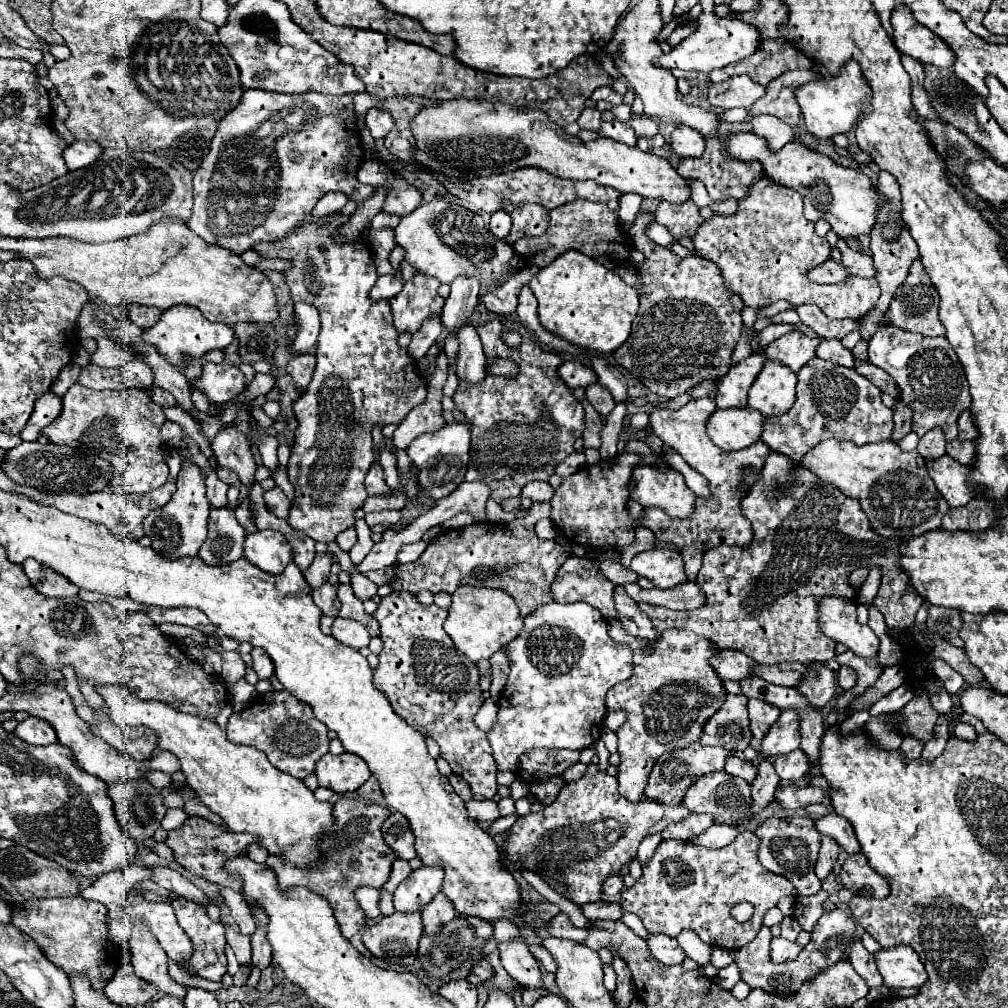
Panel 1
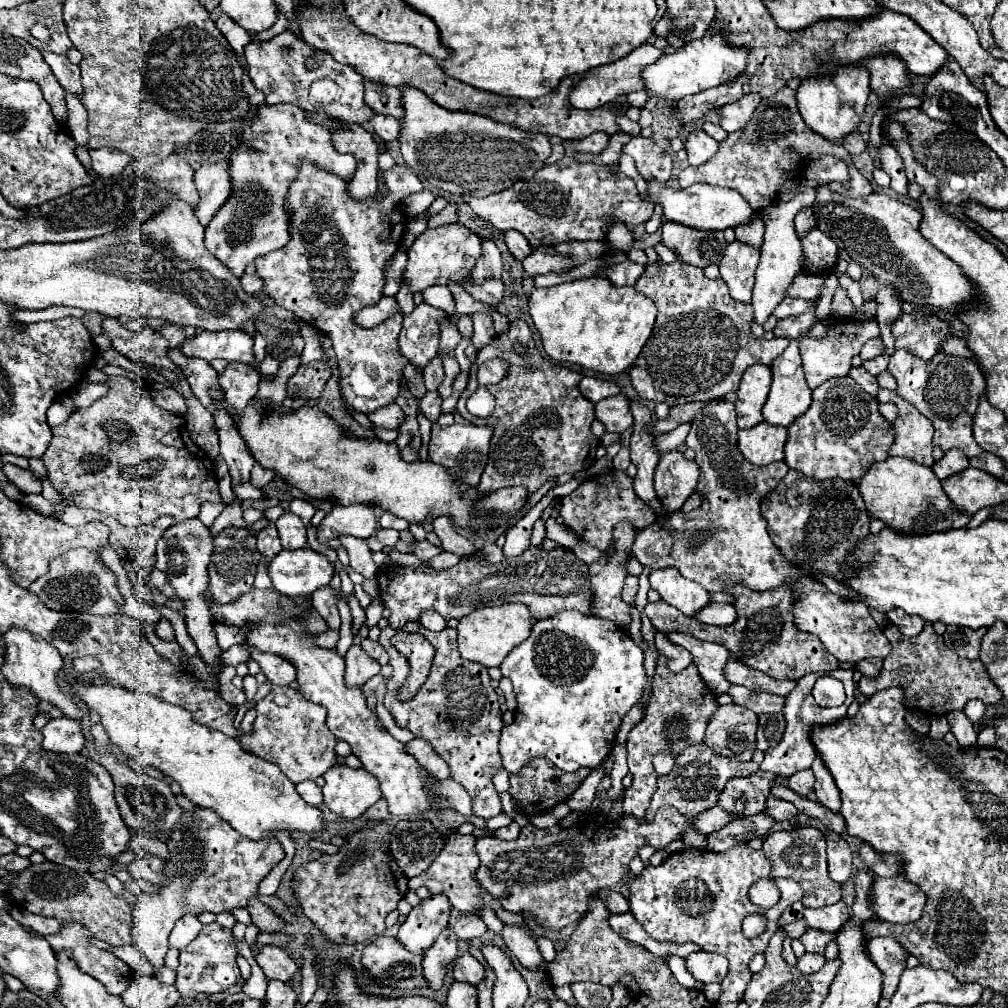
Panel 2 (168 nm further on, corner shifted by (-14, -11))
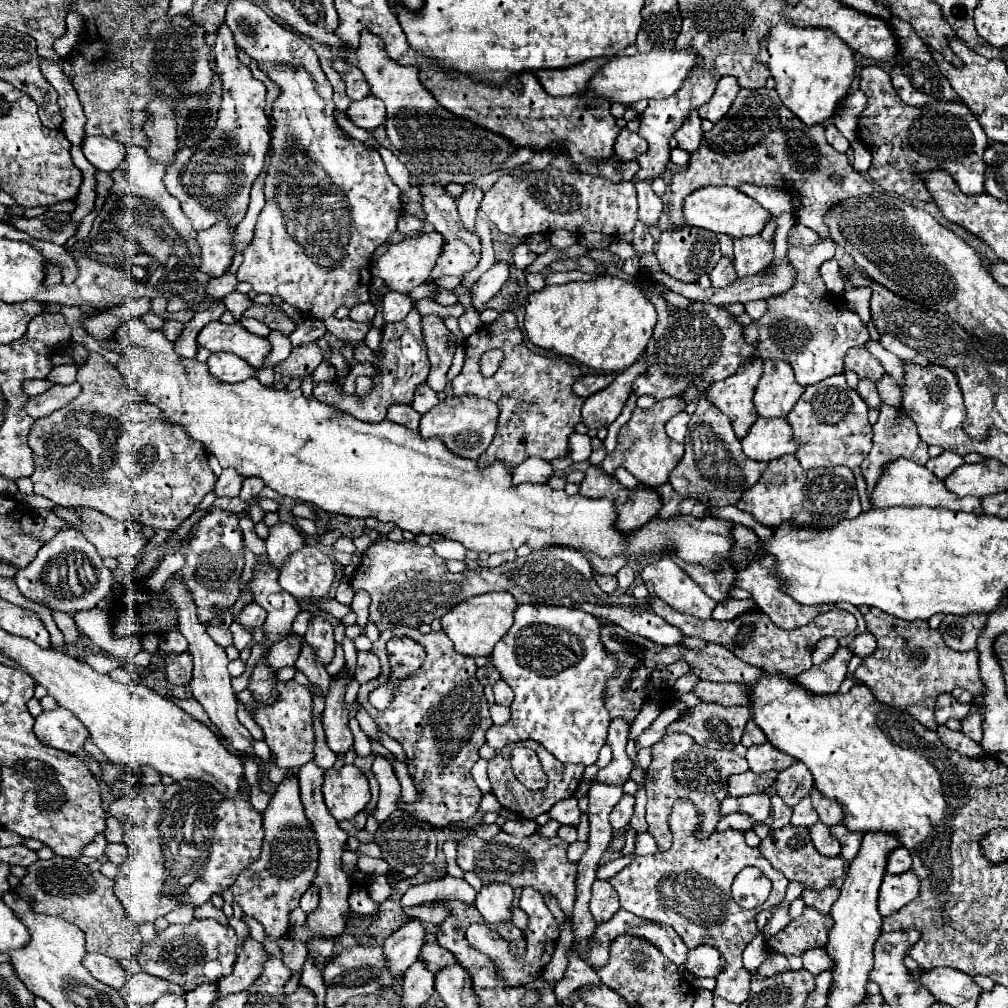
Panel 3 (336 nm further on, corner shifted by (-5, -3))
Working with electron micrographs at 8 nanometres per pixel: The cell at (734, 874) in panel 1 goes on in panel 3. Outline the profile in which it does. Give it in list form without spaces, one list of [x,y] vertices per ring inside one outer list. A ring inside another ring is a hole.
[[[687,799],[675,801],[669,817],[669,829],[673,833],[673,845],[669,851],[635,857],[625,869],[621,869],[607,881],[619,893],[621,907],[625,911],[631,911],[647,921],[673,927],[689,949],[699,945],[715,947],[727,959],[727,967],[725,973],[719,973],[713,993],[741,1005],[749,997],[749,981],[753,977],[753,973],[745,969],[741,953],[745,945],[759,933],[755,919],[757,913],[761,909],[777,907],[785,899],[789,881],[783,877],[783,873],[779,873],[765,861],[759,849],[753,849],[745,843],[741,831],[715,831],[707,839],[697,839],[695,833],[699,829],[699,813]],[[743,867],[757,867],[767,879],[771,879],[773,889],[763,907],[747,911],[733,901],[731,883]]]

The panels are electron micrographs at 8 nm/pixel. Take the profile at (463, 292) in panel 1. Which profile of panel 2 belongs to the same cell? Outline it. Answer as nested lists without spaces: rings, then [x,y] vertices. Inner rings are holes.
[[[484,239],[484,255],[480,257],[480,261],[476,263],[474,271],[472,271],[472,281],[478,285],[478,283],[484,283],[484,279],[488,277],[498,277],[502,275],[502,259],[500,259],[500,251],[496,249],[496,245],[490,241],[490,239]]]

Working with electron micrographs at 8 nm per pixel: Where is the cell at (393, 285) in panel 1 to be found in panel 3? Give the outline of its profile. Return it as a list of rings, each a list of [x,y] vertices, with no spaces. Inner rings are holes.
[[[359,303],[359,305],[355,305],[355,307],[351,309],[349,317],[351,317],[353,321],[357,321],[357,323],[369,323],[369,321],[373,321],[375,313],[377,313],[377,309],[375,309],[371,303]]]

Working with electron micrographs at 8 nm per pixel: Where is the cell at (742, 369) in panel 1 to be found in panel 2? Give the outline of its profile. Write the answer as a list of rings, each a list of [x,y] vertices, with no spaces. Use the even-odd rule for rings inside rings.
[[[752,365],[736,391],[736,415],[738,415],[738,427],[754,427],[762,421],[762,405],[766,401],[766,395],[770,391],[772,373],[770,367],[764,365]]]

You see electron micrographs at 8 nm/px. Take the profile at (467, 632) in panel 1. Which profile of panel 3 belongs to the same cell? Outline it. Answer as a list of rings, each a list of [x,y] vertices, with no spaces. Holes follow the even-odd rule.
[[[485,593],[475,595],[459,605],[455,605],[451,611],[447,611],[441,617],[441,627],[447,633],[447,637],[455,643],[455,651],[469,657],[489,657],[495,643],[503,639],[503,635],[509,631],[513,623],[513,611],[517,607],[517,601],[511,597],[511,593]]]

